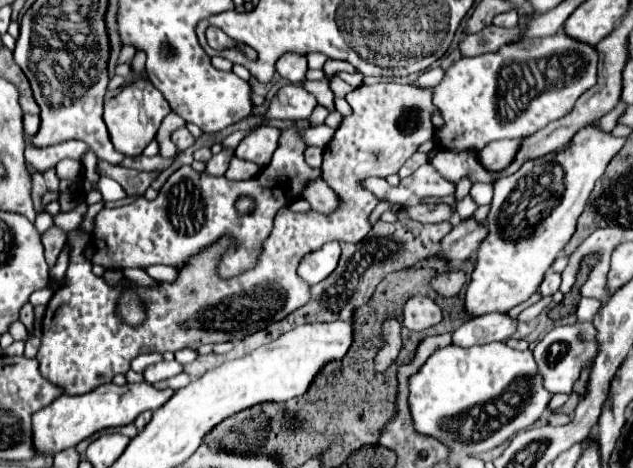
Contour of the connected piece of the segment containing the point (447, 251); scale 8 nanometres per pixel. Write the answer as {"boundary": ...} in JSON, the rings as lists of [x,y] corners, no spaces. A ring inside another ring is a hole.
{"boundary":[[[475,217],[459,221],[453,231],[441,241],[441,251],[445,259],[451,263],[461,263],[471,257],[471,253],[477,251],[477,247],[485,241],[485,225],[479,223]]]}

